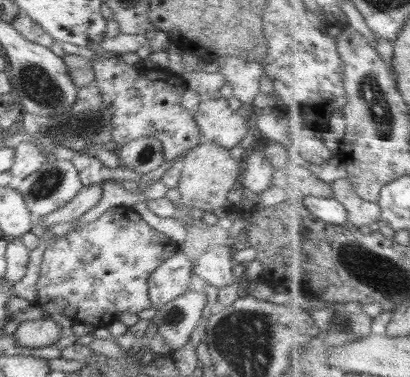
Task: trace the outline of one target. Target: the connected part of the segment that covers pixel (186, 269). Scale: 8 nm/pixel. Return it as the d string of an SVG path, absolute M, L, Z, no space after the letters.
M180 250L165 259L148 278L148 297L151 307L162 308L182 295L190 285L193 262Z

